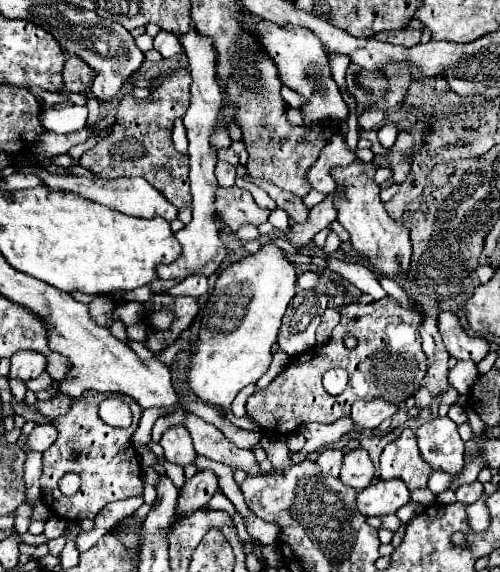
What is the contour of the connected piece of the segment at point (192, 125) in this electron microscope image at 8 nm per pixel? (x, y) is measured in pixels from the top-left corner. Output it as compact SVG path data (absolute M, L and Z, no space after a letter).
M190 24L190 30L180 36L180 44L184 46L184 52L190 62L190 76L192 76L192 86L190 86L190 108L184 114L184 126L188 132L188 156L190 156L190 184L192 184L192 222L186 224L180 232L176 232L176 240L182 244L182 254L176 258L172 264L158 266L158 278L170 280L174 278L176 282L182 282L190 274L202 274L210 276L214 274L224 256L226 248L218 236L218 226L214 222L216 206L214 206L214 192L218 188L216 176L214 176L214 166L216 166L216 152L210 146L210 134L216 124L218 108L222 102L222 92L218 86L216 78L216 54L210 38L198 34L194 30L194 24Z

